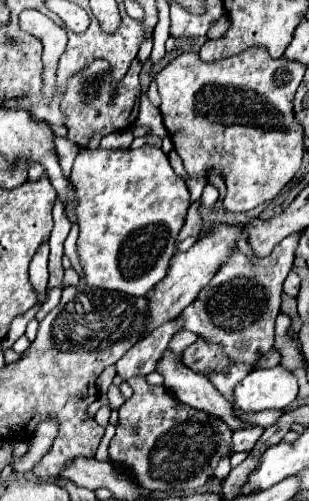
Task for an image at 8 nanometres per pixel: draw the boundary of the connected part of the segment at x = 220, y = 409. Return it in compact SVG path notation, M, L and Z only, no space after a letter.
M170 350L164 352L164 360L160 360L158 372L164 376L164 386L168 388L168 392L172 392L174 398L180 400L182 404L188 404L196 410L204 410L220 418L232 430L252 426L234 414L232 404L210 384L206 376L196 374L190 368L186 368L178 360L178 356L172 354Z

